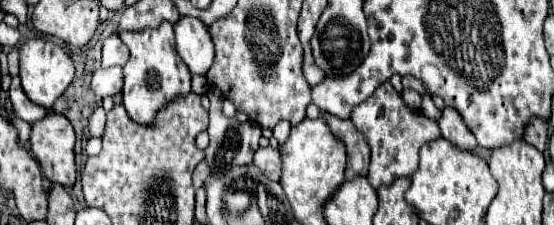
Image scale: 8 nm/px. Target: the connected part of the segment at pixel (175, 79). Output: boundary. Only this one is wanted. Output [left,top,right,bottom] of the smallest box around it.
[118,23,190,125]

